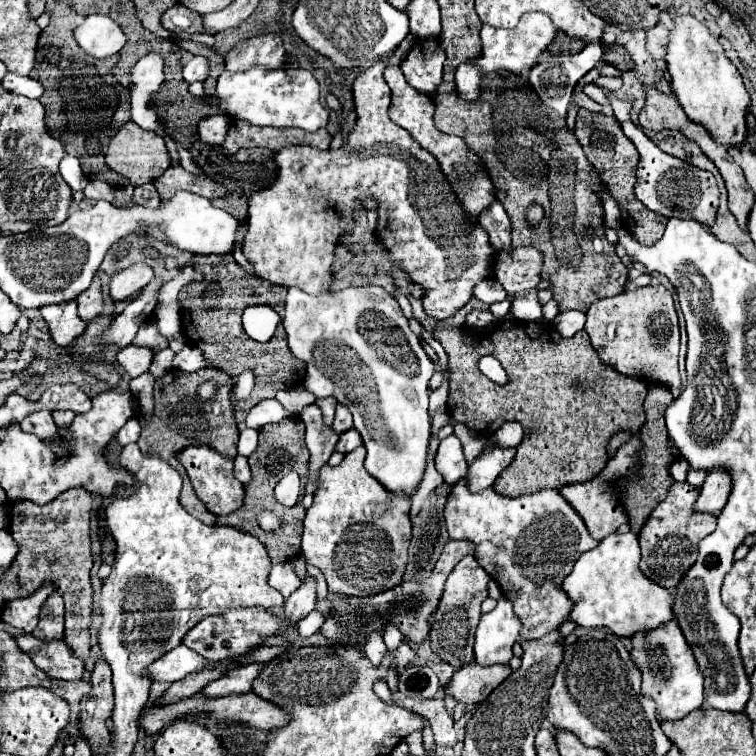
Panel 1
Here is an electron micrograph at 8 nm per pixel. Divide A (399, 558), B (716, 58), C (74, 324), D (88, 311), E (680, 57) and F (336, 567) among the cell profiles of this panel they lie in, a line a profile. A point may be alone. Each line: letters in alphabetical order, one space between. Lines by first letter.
A F
B E
C
D

